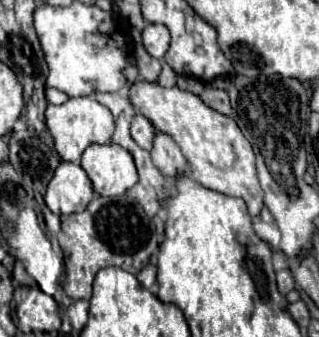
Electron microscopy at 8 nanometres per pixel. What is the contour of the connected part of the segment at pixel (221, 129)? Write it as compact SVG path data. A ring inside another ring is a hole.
M141 79L129 87L129 99L161 133L175 139L191 165L191 179L207 189L243 199L249 207L249 215L259 215L263 207L263 189L257 179L255 153L231 117L213 111L189 91L181 91L179 87L161 87L159 83Z

